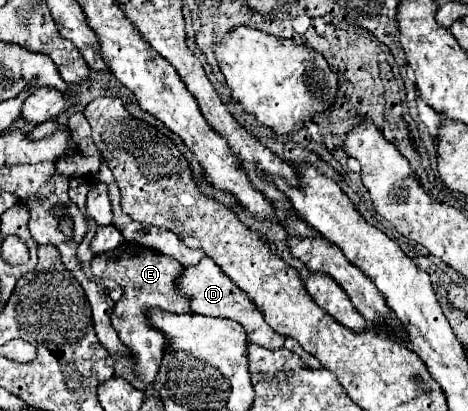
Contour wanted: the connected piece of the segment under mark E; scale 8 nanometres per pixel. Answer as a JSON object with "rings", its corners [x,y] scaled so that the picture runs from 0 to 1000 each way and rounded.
{"rings":[[[263,589],[237,613],[203,618],[194,628],[194,657],[207,676],[237,676],[259,696],[263,725],[246,740],[237,783],[259,832],[276,842],[293,871],[293,891],[284,895],[284,905],[306,929],[327,929],[335,915],[340,886],[348,876],[357,818],[348,818],[348,808],[323,793],[318,754],[340,749],[370,764],[408,764],[408,749],[404,749],[408,730],[382,710],[382,672],[391,667],[391,647],[365,633],[361,623],[348,623],[344,613],[331,613],[301,594]]]}

